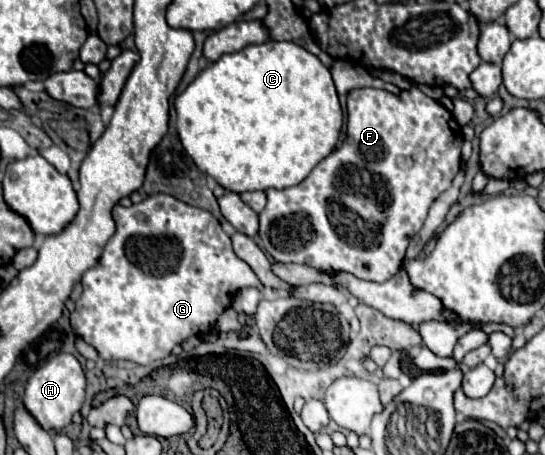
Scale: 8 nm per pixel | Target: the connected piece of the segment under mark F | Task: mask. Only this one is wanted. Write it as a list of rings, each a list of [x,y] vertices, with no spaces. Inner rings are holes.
[[[358,88],[348,94],[346,140],[330,152],[298,186],[266,190],[268,204],[260,212],[262,250],[280,264],[308,264],[312,268],[340,268],[362,280],[384,282],[402,264],[414,234],[420,232],[432,202],[450,188],[460,170],[462,130],[454,116],[418,88],[394,96],[380,88]]]

